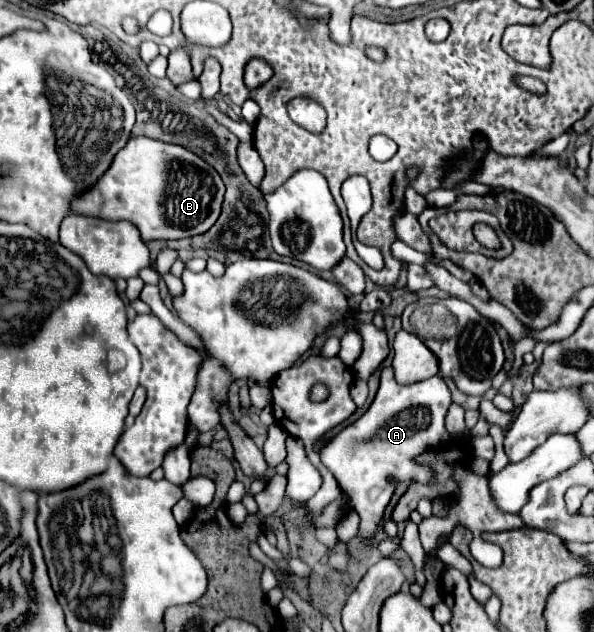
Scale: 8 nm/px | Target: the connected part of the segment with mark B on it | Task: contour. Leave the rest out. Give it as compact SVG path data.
M131 137L127 147L123 147L123 151L115 155L115 163L111 165L111 171L107 171L107 175L103 175L103 179L91 191L85 191L79 199L75 199L73 213L75 215L83 213L107 221L129 221L139 229L143 241L183 239L183 237L205 233L217 221L221 213L223 195L225 195L225 185L219 173L189 149L163 143L157 139Z

